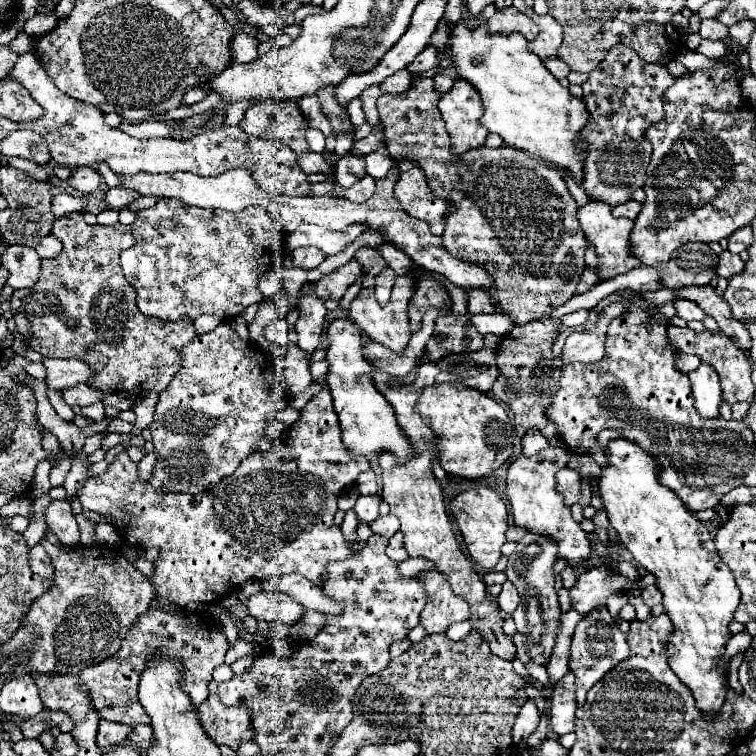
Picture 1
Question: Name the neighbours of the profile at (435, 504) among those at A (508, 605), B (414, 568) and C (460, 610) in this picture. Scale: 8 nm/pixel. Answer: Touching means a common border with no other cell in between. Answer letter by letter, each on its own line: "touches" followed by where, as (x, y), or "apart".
A: touches (499, 608)
B: touches (425, 559)
C: touches (453, 591)

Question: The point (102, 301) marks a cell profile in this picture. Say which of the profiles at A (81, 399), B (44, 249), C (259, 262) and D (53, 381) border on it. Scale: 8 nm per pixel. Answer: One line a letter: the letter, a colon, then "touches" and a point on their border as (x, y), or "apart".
A: touches (94, 389)
B: touches (61, 246)
C: touches (134, 287)
D: touches (77, 359)

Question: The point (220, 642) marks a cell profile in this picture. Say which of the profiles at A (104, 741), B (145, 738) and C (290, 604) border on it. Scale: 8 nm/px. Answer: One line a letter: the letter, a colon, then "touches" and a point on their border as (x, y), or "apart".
A: touches (116, 722)
B: touches (142, 723)
C: apart

